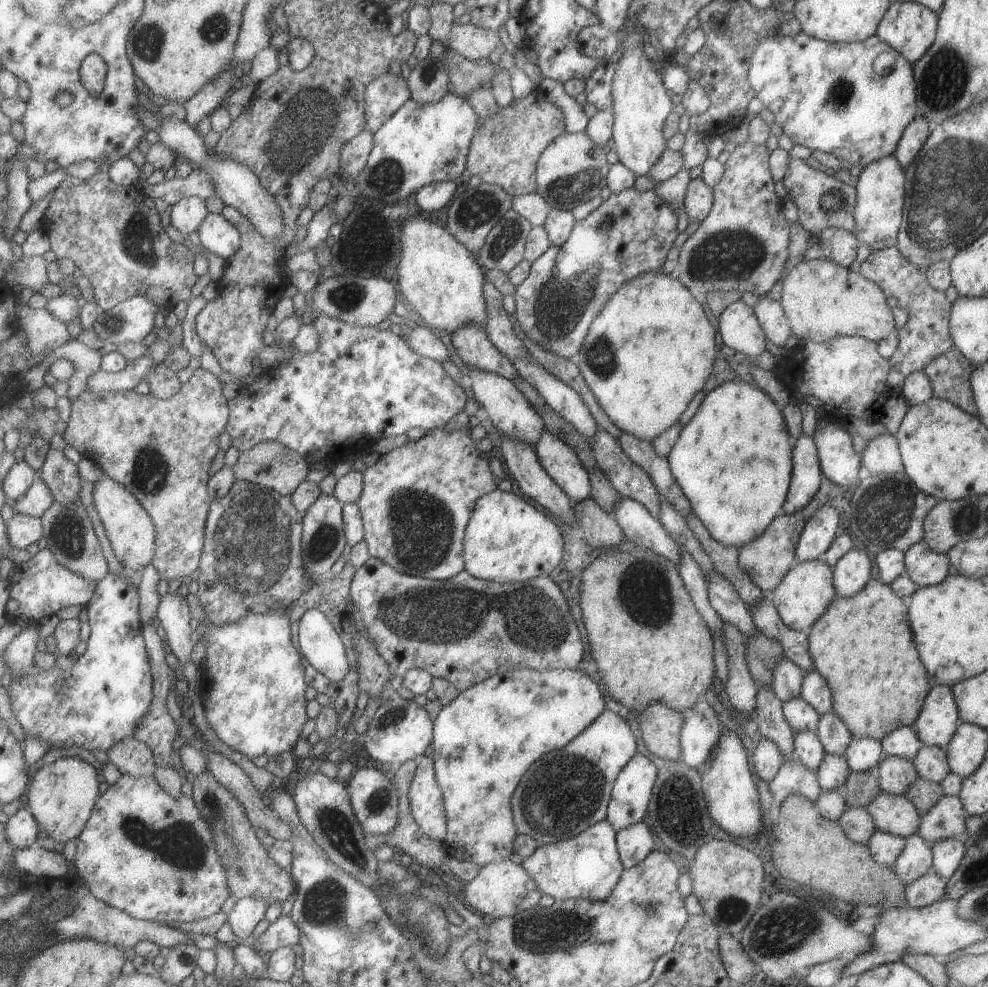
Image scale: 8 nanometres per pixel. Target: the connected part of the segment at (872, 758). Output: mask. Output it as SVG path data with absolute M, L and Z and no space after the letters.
M852 737L844 752L848 770L858 773L873 768L884 756L881 743L869 737Z

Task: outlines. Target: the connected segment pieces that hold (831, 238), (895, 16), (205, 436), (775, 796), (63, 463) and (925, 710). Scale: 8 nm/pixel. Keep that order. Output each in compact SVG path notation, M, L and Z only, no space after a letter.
M827 227L815 234L809 234L801 258L831 259L848 268L855 259L855 251L858 245L859 242L853 232Z
M890 1L881 17L876 34L878 39L897 51L907 62L917 62L933 44L936 35L938 13L919 3Z
M202 366L194 370L191 380L183 383L181 390L170 399L159 398L152 392L141 394L135 389L99 392L91 392L87 389L71 401L71 417L67 422L68 426L63 434L64 437L67 439L69 445L80 452L82 457L87 457L95 462L104 472L105 476L115 479L118 483L121 483L125 488L129 489L129 492L132 492L137 497L137 500L140 500L145 510L153 517L158 532L156 555L153 564L159 571L161 578L167 581L173 580L173 578L181 579L183 576L189 576L193 574L197 568L200 568L200 562L204 555L204 546L206 543L206 524L208 522L211 506L213 505L213 498L208 489L209 481L212 479L211 466L213 466L213 460L215 460L215 456L217 456L217 452L219 452L219 436L228 430L230 421L229 401L230 400L225 398L225 394L223 394L223 382L219 380L214 372L208 371Z
M795 756L783 757L781 766L768 782L768 790L773 802L779 804L791 793L800 794L815 804L822 791L816 771L805 768Z
M51 444L45 464L38 474L38 478L50 486L51 492L57 500L66 503L79 496L82 478L79 468L63 454L60 448L53 447L53 444Z
M937 684L925 696L919 716L911 726L925 746L947 746L960 722L949 686Z

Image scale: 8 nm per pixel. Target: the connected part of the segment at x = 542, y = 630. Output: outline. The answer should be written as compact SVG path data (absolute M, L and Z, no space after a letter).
M369 557L355 569L349 596L360 614L361 628L387 663L391 677L402 677L409 669L423 669L433 679L447 680L460 693L491 675L519 668L575 670L583 656L577 626L561 590L548 574L511 584L478 579L463 569L447 580L433 580L401 574L382 560Z

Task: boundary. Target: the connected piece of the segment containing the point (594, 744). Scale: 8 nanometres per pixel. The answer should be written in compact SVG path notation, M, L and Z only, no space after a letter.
M603 709L603 712L588 727L574 736L565 746L546 752L534 760L521 775L511 795L511 812L515 830L528 834L537 846L555 841L567 840L578 835L596 822L606 820L606 808L610 790L618 772L631 760L635 751L635 738L624 718L617 713Z

